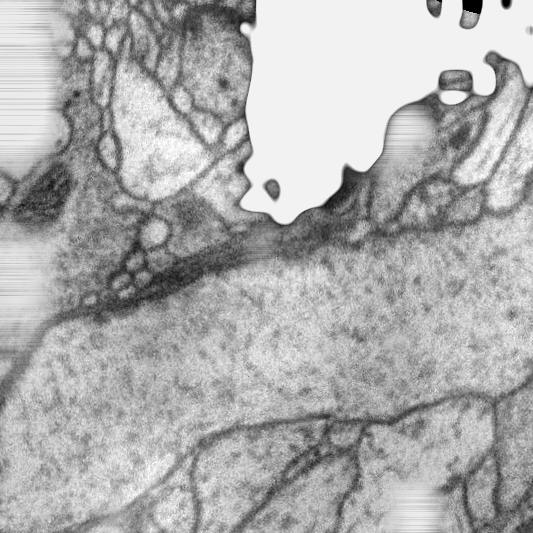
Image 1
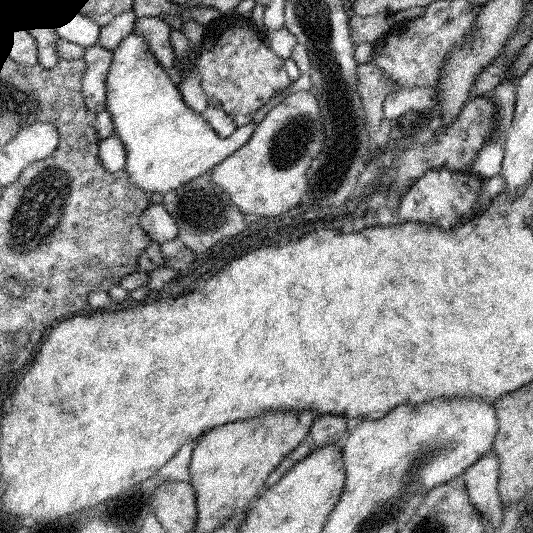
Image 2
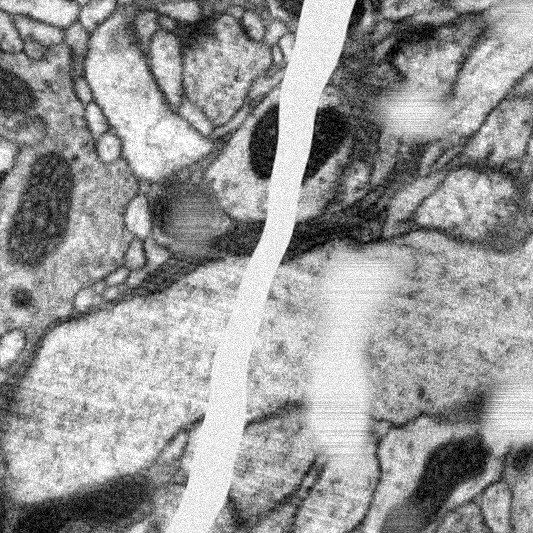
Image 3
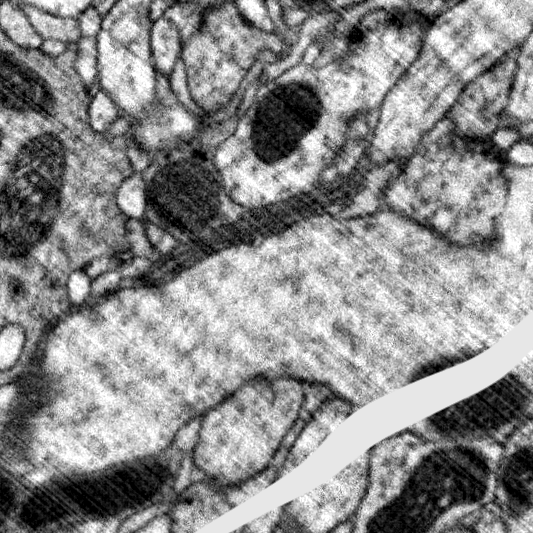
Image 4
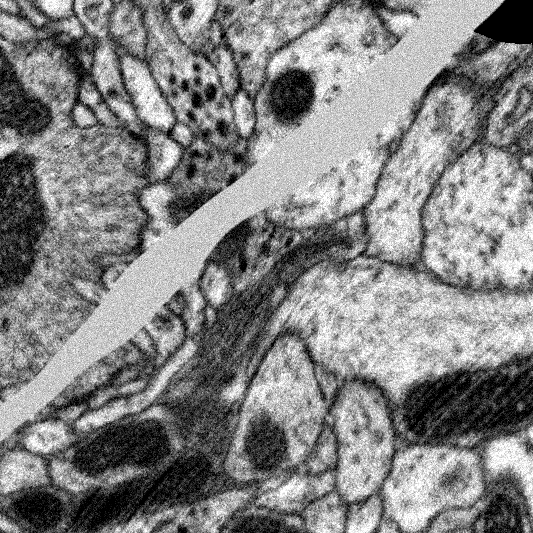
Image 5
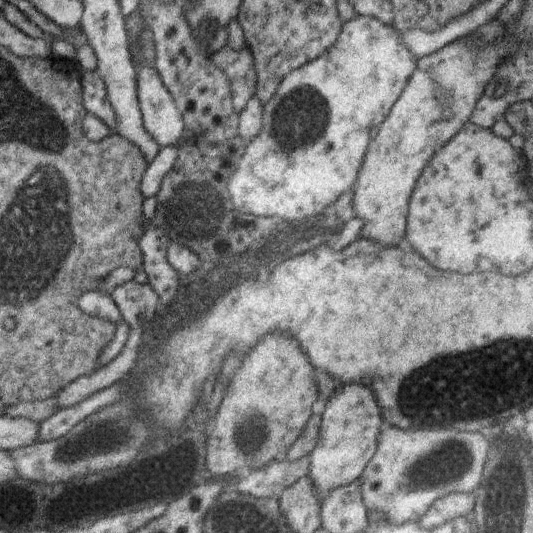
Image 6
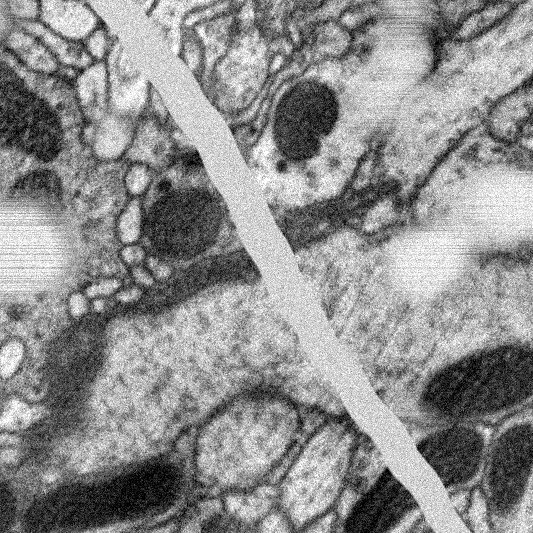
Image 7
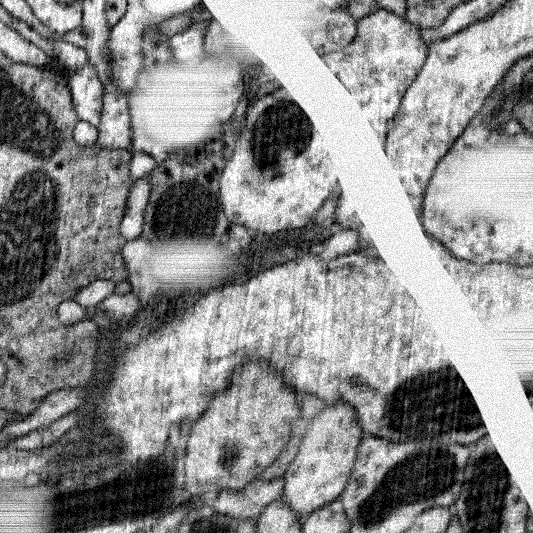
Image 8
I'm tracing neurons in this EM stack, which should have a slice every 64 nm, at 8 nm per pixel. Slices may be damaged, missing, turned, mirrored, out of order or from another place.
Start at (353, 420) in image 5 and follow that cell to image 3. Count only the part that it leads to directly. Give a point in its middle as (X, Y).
(346, 492)

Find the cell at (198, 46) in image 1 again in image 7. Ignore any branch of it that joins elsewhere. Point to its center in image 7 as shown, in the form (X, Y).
(240, 75)

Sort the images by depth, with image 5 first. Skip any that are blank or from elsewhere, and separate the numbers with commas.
5, 6, 8, 7, 4, 3, 2, 1

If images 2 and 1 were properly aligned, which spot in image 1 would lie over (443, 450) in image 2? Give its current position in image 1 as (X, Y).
(443, 461)

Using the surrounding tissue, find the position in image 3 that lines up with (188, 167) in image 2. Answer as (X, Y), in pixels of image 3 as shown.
(171, 166)

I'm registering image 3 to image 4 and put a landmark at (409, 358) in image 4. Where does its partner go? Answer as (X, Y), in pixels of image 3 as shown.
(443, 378)

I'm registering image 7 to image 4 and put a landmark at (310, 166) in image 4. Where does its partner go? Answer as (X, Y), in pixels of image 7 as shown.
(331, 172)

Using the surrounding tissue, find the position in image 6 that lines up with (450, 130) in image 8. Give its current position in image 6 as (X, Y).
(442, 136)

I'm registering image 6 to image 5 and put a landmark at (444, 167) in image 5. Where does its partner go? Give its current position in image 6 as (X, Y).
(431, 147)

